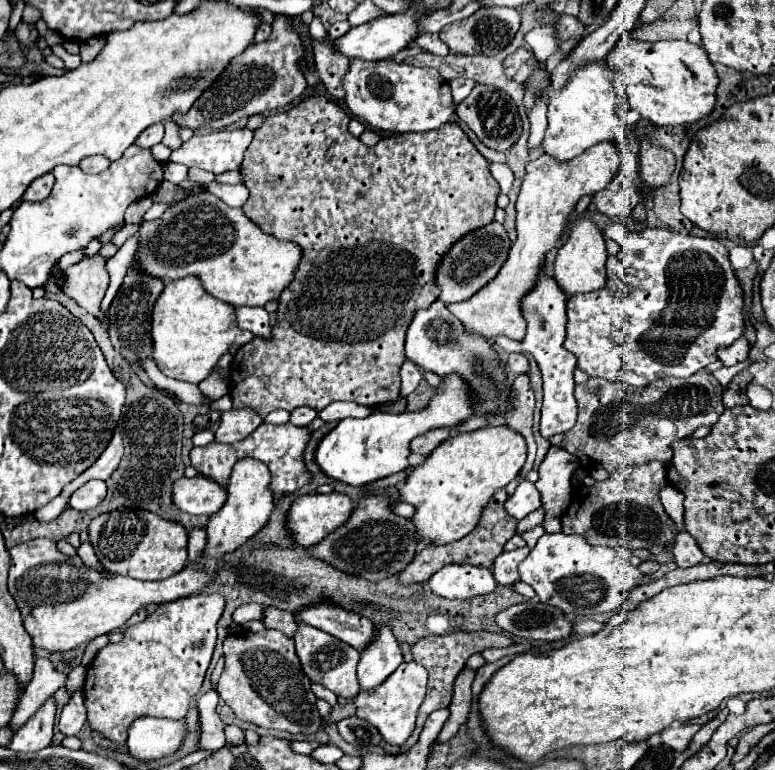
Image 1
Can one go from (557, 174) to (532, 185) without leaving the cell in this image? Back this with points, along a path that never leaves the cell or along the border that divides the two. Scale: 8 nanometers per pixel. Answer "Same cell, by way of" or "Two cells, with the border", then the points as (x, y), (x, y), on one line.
Same cell, by way of (546, 184)

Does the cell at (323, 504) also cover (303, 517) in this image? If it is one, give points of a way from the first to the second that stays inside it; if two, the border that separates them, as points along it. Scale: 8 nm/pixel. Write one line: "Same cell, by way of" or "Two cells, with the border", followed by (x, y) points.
Same cell, by way of (310, 506)

